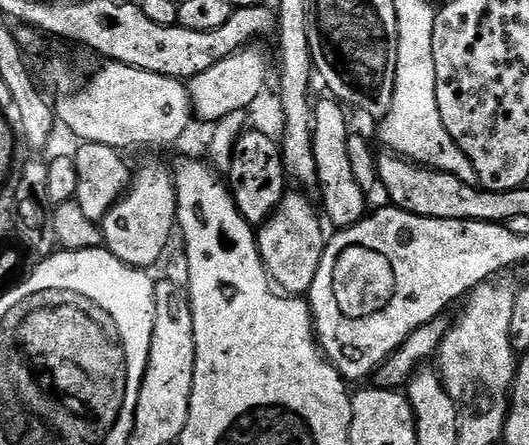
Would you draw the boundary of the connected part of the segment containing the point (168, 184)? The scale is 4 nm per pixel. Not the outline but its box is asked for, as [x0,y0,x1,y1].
[102,161,178,270]

